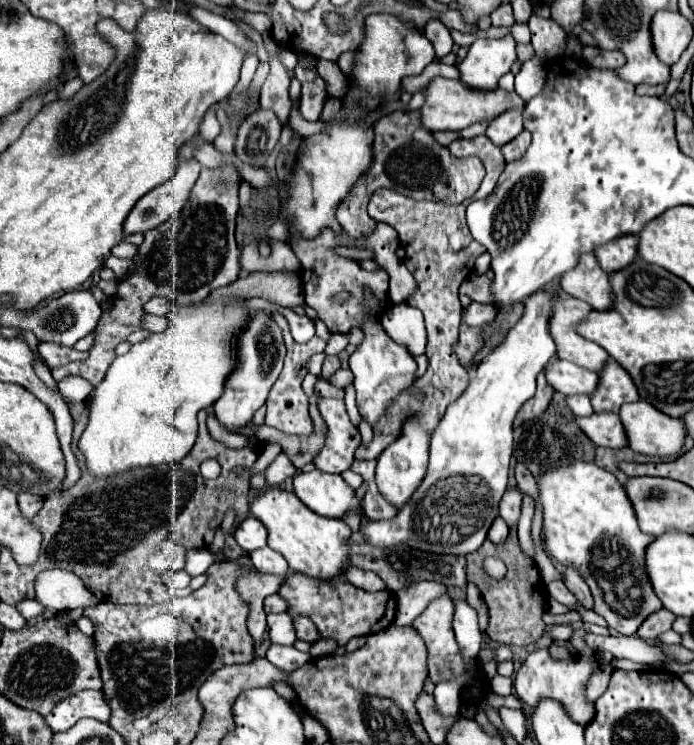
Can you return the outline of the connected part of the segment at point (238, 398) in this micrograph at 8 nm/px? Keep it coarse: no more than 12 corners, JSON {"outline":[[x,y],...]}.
{"outline":[[271,312],[237,338],[243,364],[213,404],[233,434],[253,420],[283,368]]}

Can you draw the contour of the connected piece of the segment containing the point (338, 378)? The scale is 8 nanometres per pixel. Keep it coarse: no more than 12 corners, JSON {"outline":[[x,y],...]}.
{"outline":[[340,368],[331,376],[329,382],[339,389],[353,383],[350,369]]}

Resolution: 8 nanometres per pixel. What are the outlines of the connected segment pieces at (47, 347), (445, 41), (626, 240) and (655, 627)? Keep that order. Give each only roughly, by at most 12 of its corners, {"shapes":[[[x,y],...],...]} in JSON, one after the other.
{"shapes":[[[41,342],[39,354],[49,368],[85,360],[88,352]],[[439,20],[425,26],[437,58],[453,48],[453,38]],[[627,234],[597,248],[607,274],[627,268],[637,258],[639,236]],[[659,610],[641,624],[637,634],[643,640],[657,640],[671,630],[675,618]]]}

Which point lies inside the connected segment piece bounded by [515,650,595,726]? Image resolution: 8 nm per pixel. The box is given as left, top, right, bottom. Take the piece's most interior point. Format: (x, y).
(540, 677)

